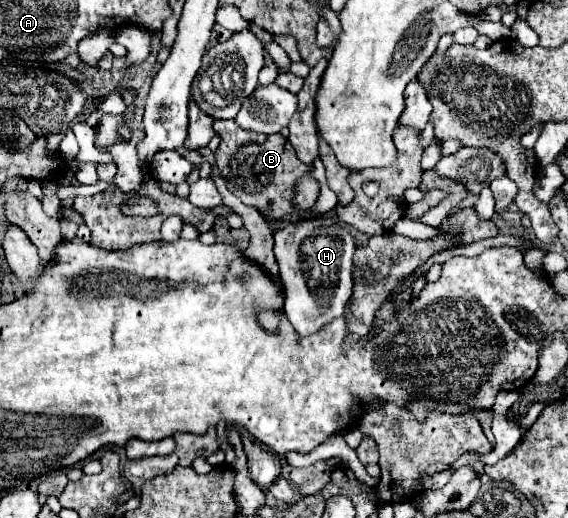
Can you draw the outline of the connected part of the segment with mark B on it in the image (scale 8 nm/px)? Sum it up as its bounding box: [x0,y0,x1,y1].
[215,121,313,219]

